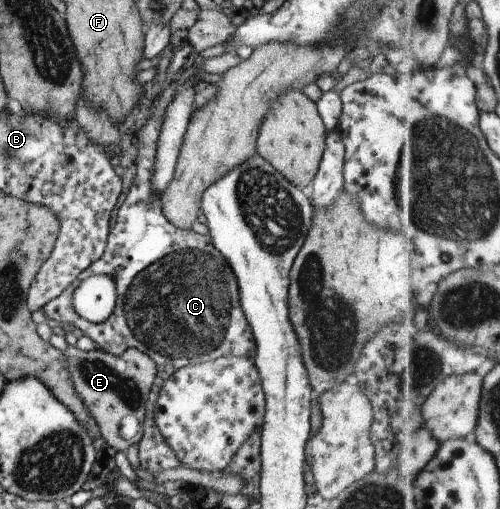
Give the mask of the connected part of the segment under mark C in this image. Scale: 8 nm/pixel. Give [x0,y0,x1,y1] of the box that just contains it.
[43,114,255,473]

